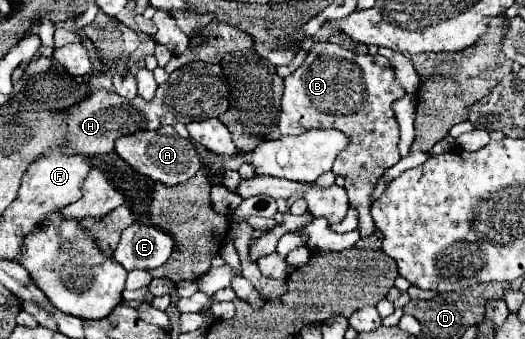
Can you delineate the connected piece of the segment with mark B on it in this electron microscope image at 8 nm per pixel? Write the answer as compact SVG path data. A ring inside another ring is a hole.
M315 41L303 65L285 77L285 93L281 101L283 113L279 119L279 131L283 135L301 135L307 129L339 129L355 137L335 159L333 171L347 177L345 189L351 205L359 209L361 237L375 231L369 207L377 179L387 167L401 159L397 151L399 125L391 103L403 93L405 91L397 85L397 81L391 79L391 65L385 57L353 55L341 45L333 45L329 41Z

